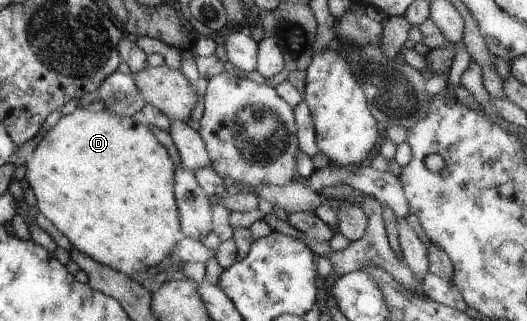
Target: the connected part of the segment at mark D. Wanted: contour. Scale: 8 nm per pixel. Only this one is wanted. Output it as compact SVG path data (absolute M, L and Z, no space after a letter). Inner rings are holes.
M82 107L66 116L62 116L56 126L47 131L34 151L34 157L26 163L27 172L25 177L30 183L30 189L35 193L36 207L39 212L47 217L66 236L70 243L77 247L84 255L91 257L94 261L102 265L118 270L123 274L134 275L147 269L154 270L166 262L177 249L181 240L181 227L179 211L176 203L174 184L175 167L172 157L168 154L166 147L158 141L152 131L140 117L119 116L105 110L99 112L89 112Z

